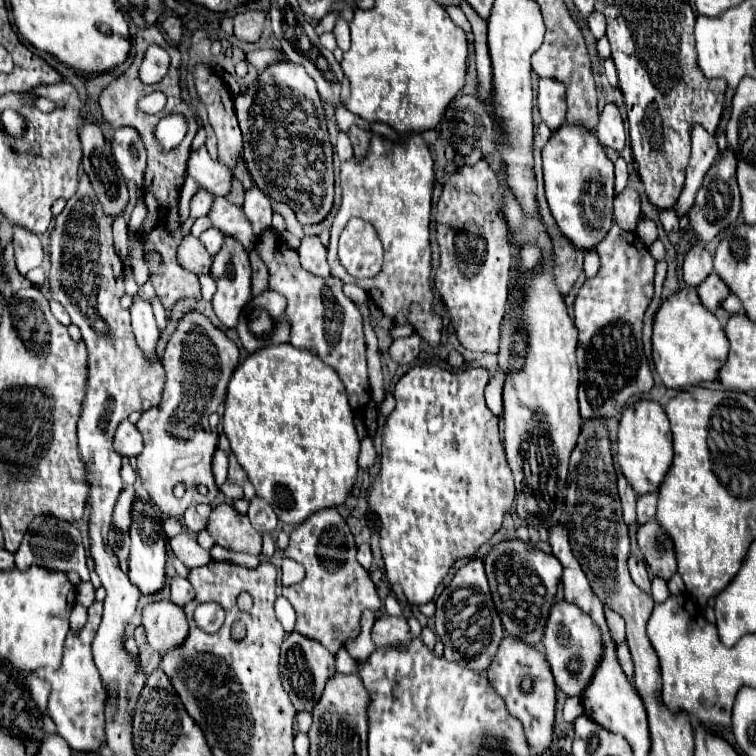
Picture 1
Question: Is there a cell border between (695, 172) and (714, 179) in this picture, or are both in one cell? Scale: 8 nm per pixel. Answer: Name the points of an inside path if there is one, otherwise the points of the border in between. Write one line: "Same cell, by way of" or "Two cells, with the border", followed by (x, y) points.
Two cells, with the border (688, 215), (689, 210), (691, 210), (695, 203), (695, 198), (703, 183), (703, 178), (709, 171), (709, 168), (716, 162), (719, 152)

